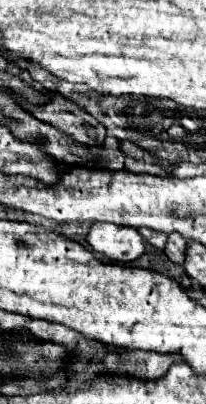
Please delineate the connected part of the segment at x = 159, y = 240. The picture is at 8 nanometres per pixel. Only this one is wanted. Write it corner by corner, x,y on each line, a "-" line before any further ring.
141,227
138,229
139,234
151,244
155,246
157,250
163,250
165,248
165,242
167,242
167,236
163,232
157,232
157,230
149,230
149,228

